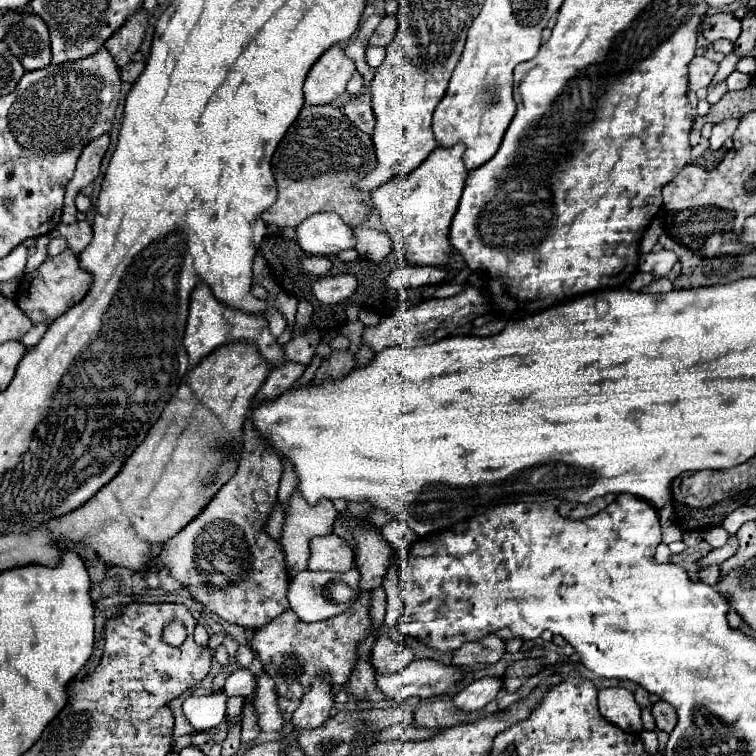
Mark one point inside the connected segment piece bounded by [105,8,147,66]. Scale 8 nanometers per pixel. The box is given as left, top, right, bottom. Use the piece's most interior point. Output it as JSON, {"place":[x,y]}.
{"place":[127,39]}

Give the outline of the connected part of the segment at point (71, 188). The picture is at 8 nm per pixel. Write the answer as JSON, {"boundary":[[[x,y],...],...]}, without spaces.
{"boundary":[[[103,134],[103,136],[95,138],[95,140],[91,140],[83,148],[83,152],[81,152],[81,156],[77,160],[75,176],[73,176],[73,180],[66,186],[61,218],[63,224],[75,222],[75,214],[78,213],[78,210],[74,205],[74,198],[83,186],[87,186],[89,182],[93,182],[95,176],[99,174],[99,166],[101,166],[101,160],[103,160],[103,154],[107,152],[107,148],[109,148],[109,134]]]}

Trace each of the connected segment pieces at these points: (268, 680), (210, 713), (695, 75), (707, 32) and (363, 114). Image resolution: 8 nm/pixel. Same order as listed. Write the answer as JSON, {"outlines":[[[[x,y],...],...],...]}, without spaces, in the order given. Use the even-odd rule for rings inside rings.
{"outlines":[[[[259,672],[257,674],[257,694],[255,706],[257,706],[258,722],[262,730],[279,731],[284,725],[284,719],[277,706],[277,694],[275,694],[275,682],[269,674]]],[[[217,692],[209,696],[189,696],[183,702],[183,712],[185,718],[191,722],[191,726],[195,728],[195,732],[203,732],[223,722],[225,706],[227,706],[225,692]]],[[[695,56],[689,64],[689,88],[697,90],[697,88],[709,86],[717,68],[719,68],[717,62],[713,62],[705,56]]],[[[709,14],[705,16],[701,24],[701,34],[709,40],[715,42],[717,38],[727,38],[735,42],[741,34],[741,22],[733,14]]],[[[361,94],[341,108],[341,112],[363,132],[371,134],[375,128],[375,114],[371,108],[371,94]]]]}

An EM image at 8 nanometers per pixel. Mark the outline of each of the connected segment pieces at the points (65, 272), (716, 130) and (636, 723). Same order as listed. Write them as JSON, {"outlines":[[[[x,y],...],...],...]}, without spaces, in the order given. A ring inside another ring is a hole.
{"outlines":[[[[65,250],[55,258],[47,258],[31,276],[21,280],[15,302],[33,324],[41,324],[47,320],[53,322],[55,318],[65,314],[71,306],[75,306],[85,298],[89,284],[91,284],[91,278],[87,276],[85,270],[79,268],[77,256],[71,250]]],[[[727,118],[723,122],[713,124],[713,132],[711,132],[711,138],[709,138],[711,150],[719,150],[723,146],[723,142],[733,136],[737,126],[739,126],[739,118]]],[[[625,688],[599,690],[599,712],[605,720],[629,734],[641,734],[641,708],[633,698],[633,692]]]]}

